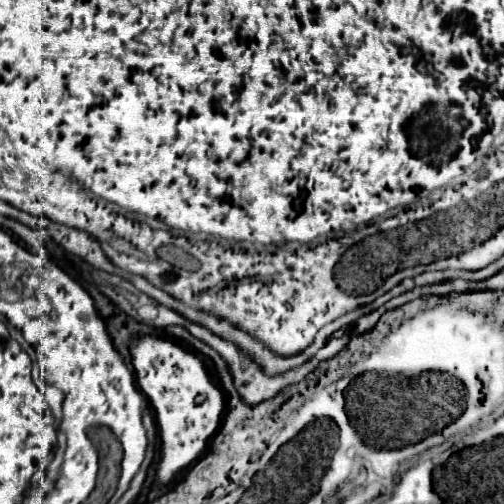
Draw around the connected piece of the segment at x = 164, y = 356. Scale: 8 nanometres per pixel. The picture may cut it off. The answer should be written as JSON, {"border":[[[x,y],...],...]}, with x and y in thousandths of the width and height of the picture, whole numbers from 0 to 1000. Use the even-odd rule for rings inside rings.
{"border":[[[284,669],[260,677],[264,728],[272,760],[300,792],[308,835],[315,843],[319,891],[308,927],[308,962],[331,962],[351,935],[383,919],[427,859],[446,812],[438,772],[415,752],[403,716],[363,692],[359,685],[312,669]]]}

